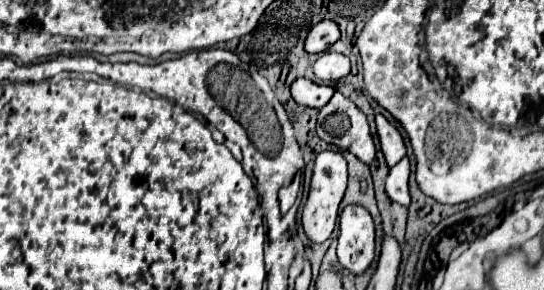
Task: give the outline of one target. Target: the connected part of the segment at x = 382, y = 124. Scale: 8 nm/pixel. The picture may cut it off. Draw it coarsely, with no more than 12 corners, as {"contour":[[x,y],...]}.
{"contour":[[375,115],[385,163],[405,157],[403,137],[383,115]]}

